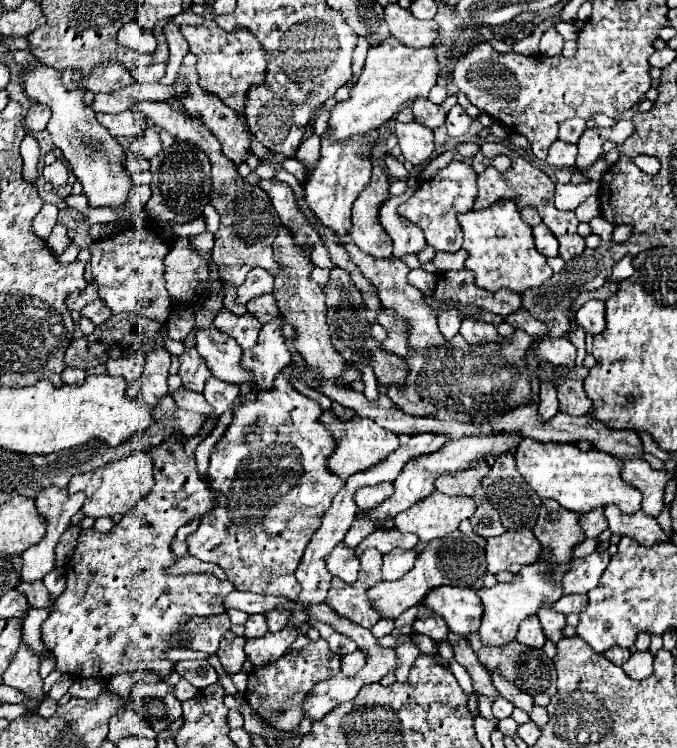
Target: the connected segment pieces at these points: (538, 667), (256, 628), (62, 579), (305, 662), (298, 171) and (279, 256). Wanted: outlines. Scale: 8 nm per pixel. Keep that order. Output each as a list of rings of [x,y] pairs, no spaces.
[[[468,634],[466,640],[470,642],[472,650],[476,652],[476,656],[480,658],[480,662],[486,668],[500,670],[502,676],[506,676],[514,684],[520,684],[520,688],[524,688],[524,692],[528,692],[530,696],[536,696],[540,692],[548,694],[548,696],[556,694],[556,668],[554,668],[554,662],[542,650],[524,648],[522,644],[516,644],[516,642],[504,644],[504,646],[486,646],[486,644],[482,644],[480,636],[476,636],[476,634]]]
[[[252,614],[252,616],[248,616],[248,622],[246,622],[244,628],[246,628],[246,632],[244,632],[246,638],[260,638],[260,636],[264,636],[268,632],[264,614]]]
[[[54,568],[52,572],[48,572],[48,576],[44,576],[44,586],[48,588],[50,596],[54,598],[52,604],[56,602],[56,598],[64,592],[66,588],[66,576],[64,576],[64,570],[62,568]]]
[[[326,640],[310,642],[302,650],[286,652],[278,662],[268,668],[256,668],[250,672],[246,700],[248,704],[266,720],[272,728],[282,732],[292,732],[300,726],[304,718],[304,696],[314,688],[316,682],[328,680],[340,672],[340,656],[328,648]]]
[[[288,158],[288,160],[284,160],[282,164],[278,164],[280,168],[284,168],[286,172],[290,172],[290,174],[294,174],[300,182],[302,182],[302,176],[304,176],[304,166],[298,162],[298,160],[294,160],[294,158]]]
[[[280,226],[280,232],[278,232],[272,248],[274,248],[276,262],[282,266],[280,274],[276,276],[274,292],[272,294],[276,296],[276,306],[278,306],[280,314],[296,330],[294,348],[300,352],[300,356],[306,360],[306,364],[312,370],[316,370],[316,372],[320,372],[320,376],[324,376],[324,380],[338,384],[336,376],[346,370],[346,360],[330,344],[330,332],[328,332],[328,324],[326,324],[326,312],[328,312],[328,308],[324,304],[326,294],[310,278],[310,274],[314,270],[314,264],[310,262],[310,258],[306,254],[308,246],[296,246],[294,240],[292,240],[292,232],[288,228]]]

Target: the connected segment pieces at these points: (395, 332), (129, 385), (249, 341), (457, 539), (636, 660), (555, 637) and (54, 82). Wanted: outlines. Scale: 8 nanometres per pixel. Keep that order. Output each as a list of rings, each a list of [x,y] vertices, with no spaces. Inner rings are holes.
[[[382,308],[378,312],[378,322],[388,332],[388,338],[380,344],[380,348],[394,354],[394,356],[404,356],[408,352],[408,348],[406,348],[406,324],[400,318],[396,318],[396,314],[392,310],[386,310],[386,308]]]
[[[132,352],[124,358],[108,360],[106,370],[112,376],[122,376],[126,380],[126,396],[136,398],[136,394],[140,392],[140,378],[144,372],[144,364],[146,364],[146,354],[144,352]]]
[[[224,308],[214,318],[214,324],[220,330],[228,332],[228,336],[232,336],[242,346],[242,350],[250,350],[258,342],[258,332],[262,328],[262,324],[254,316],[250,316],[250,314],[234,316]]]
[[[454,532],[444,538],[436,538],[424,544],[420,550],[414,568],[396,582],[380,582],[368,590],[368,598],[372,606],[384,618],[398,618],[410,606],[416,606],[424,600],[424,596],[438,586],[464,586],[476,588],[486,576],[486,538],[478,534],[462,534]]]
[[[636,650],[630,656],[630,660],[622,664],[622,668],[634,680],[644,680],[644,678],[648,678],[652,674],[652,662],[654,662],[654,656],[648,650],[646,652],[638,652]]]
[[[542,608],[538,612],[538,618],[540,618],[540,624],[542,624],[542,630],[544,630],[544,636],[548,640],[552,640],[554,644],[560,642],[564,638],[562,630],[566,628],[566,616],[556,612],[556,610],[548,610],[548,608]]]
[[[38,64],[26,70],[24,90],[28,98],[46,104],[52,110],[46,130],[50,132],[54,146],[62,152],[66,164],[72,168],[72,172],[80,180],[82,194],[88,198],[88,206],[92,208],[110,206],[110,208],[122,210],[128,202],[128,194],[134,182],[122,164],[124,150],[120,142],[114,136],[110,136],[106,128],[100,128],[94,110],[84,104],[86,90],[82,86],[74,90],[66,90],[66,86],[62,84],[62,72],[44,64]]]

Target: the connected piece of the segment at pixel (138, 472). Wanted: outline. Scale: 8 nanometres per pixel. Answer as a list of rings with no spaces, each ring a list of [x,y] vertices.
[[[136,450],[134,456],[120,458],[116,462],[110,462],[102,468],[96,468],[92,472],[74,476],[68,484],[70,492],[86,492],[86,502],[84,502],[84,512],[86,516],[100,518],[100,516],[114,516],[114,514],[126,514],[132,510],[154,486],[152,478],[152,458],[148,456],[146,450]]]

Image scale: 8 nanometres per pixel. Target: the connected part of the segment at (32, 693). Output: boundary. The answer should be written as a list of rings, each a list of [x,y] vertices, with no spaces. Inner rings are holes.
[[[22,642],[16,656],[12,658],[8,670],[4,672],[4,684],[26,694],[30,698],[30,702],[26,702],[26,706],[32,710],[38,708],[38,704],[42,702],[42,696],[44,696],[42,678],[38,674],[38,668],[40,668],[40,658],[36,656],[34,650],[30,650]]]

